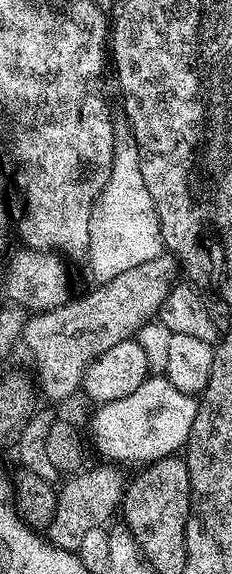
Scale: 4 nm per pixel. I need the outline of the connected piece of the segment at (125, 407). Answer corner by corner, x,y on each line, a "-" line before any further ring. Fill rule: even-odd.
163,374
149,375
147,380
126,394
126,398
118,398
118,402
106,402
95,409
92,416
92,440
96,443
98,451
104,455
108,462
120,462
116,460
137,460
137,465
147,466
153,460
161,460
167,456
177,455
187,445
190,438
190,426
194,426
194,414
196,413
197,397
182,394
177,390

